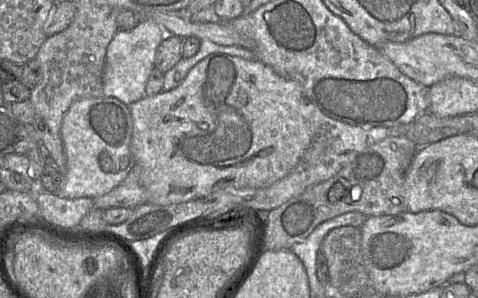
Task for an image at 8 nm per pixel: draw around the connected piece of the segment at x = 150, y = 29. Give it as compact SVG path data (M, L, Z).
M144 19L132 30L118 30L107 47L103 73L104 96L115 97L125 105L147 96L146 84L155 68L157 48L166 35L166 31L150 19Z

